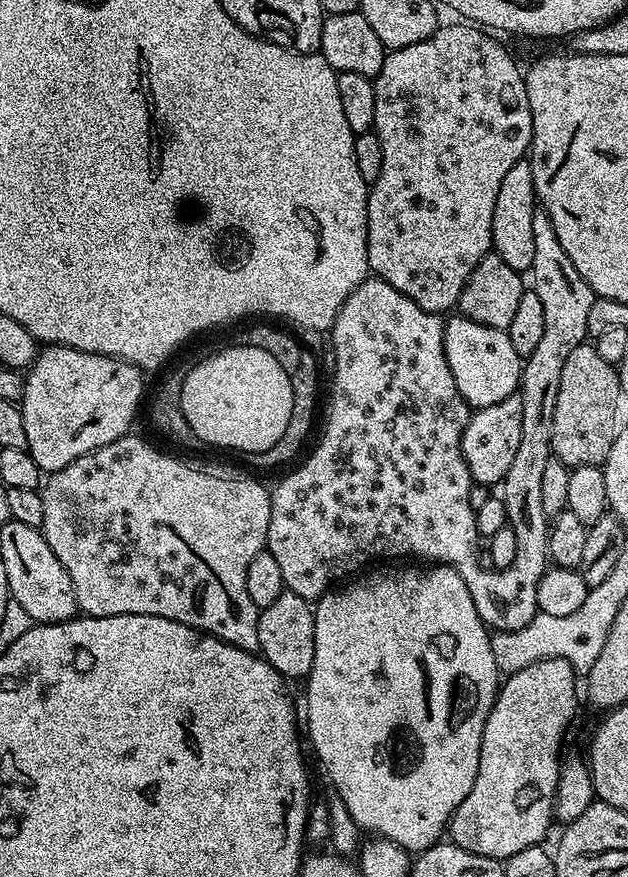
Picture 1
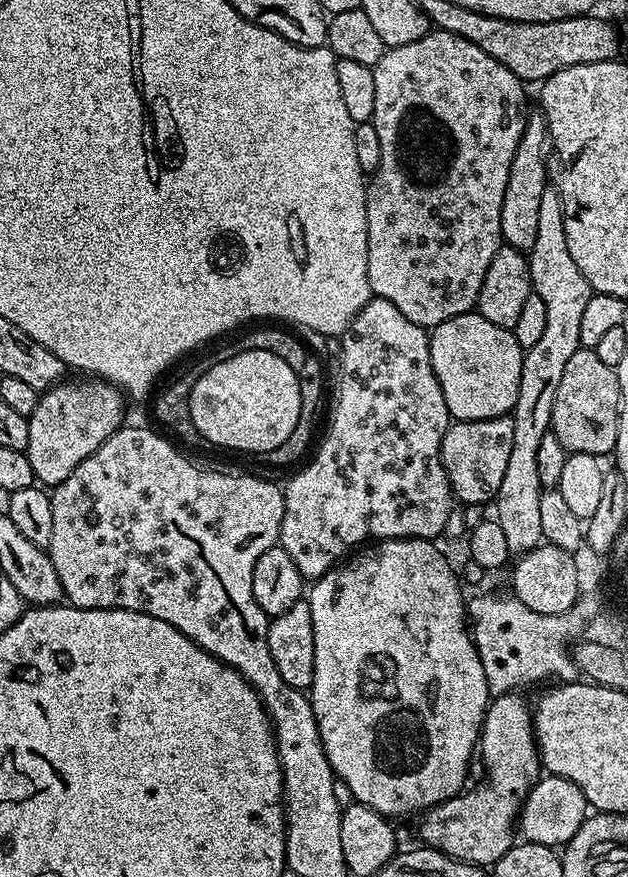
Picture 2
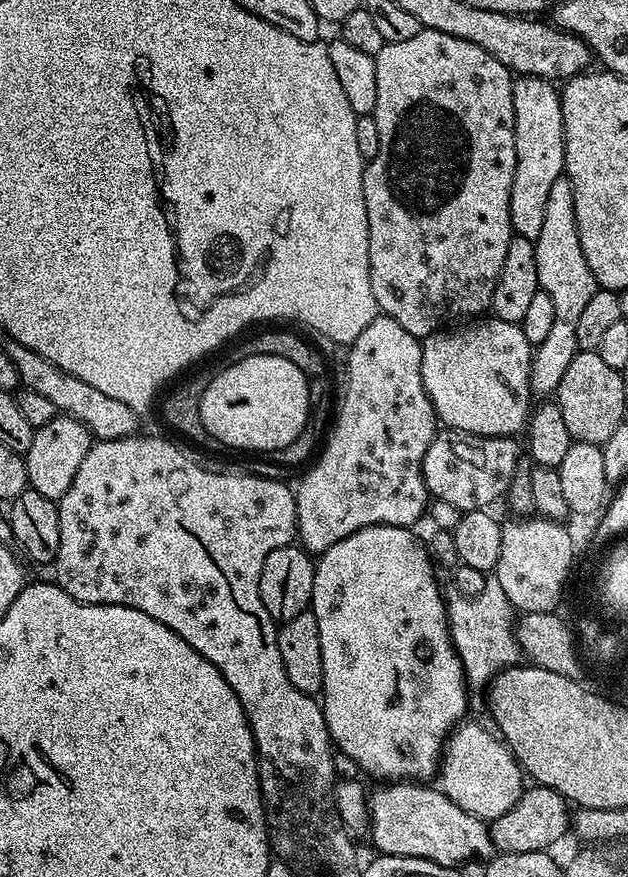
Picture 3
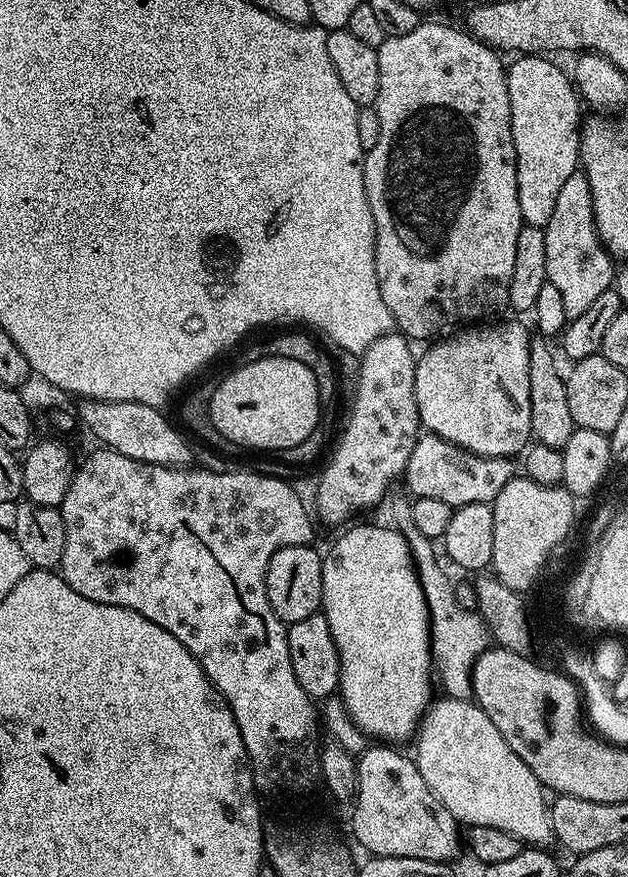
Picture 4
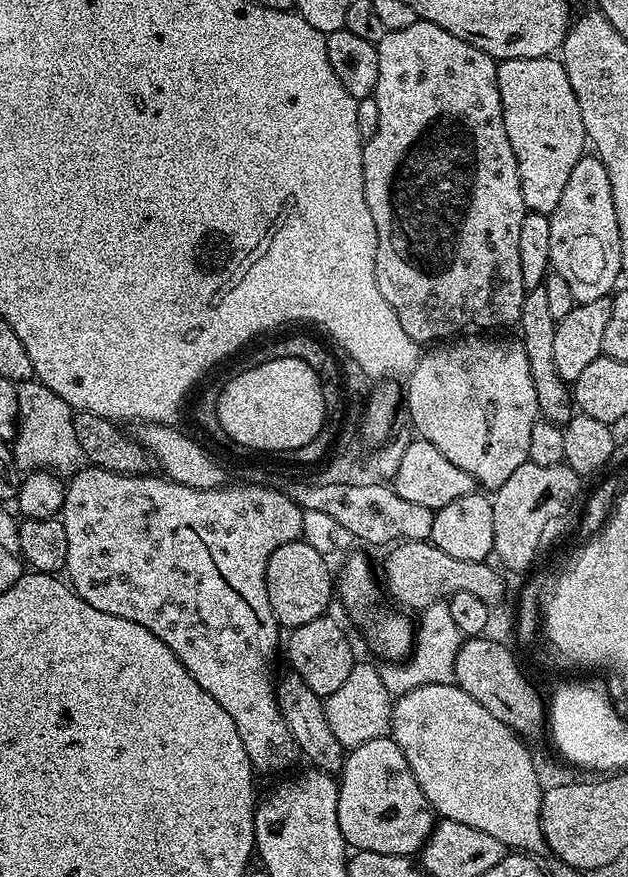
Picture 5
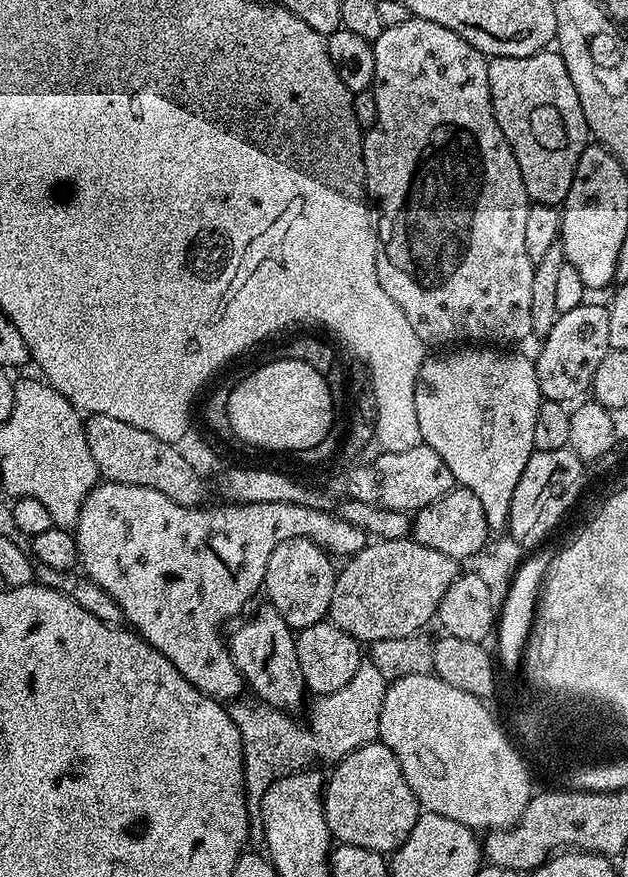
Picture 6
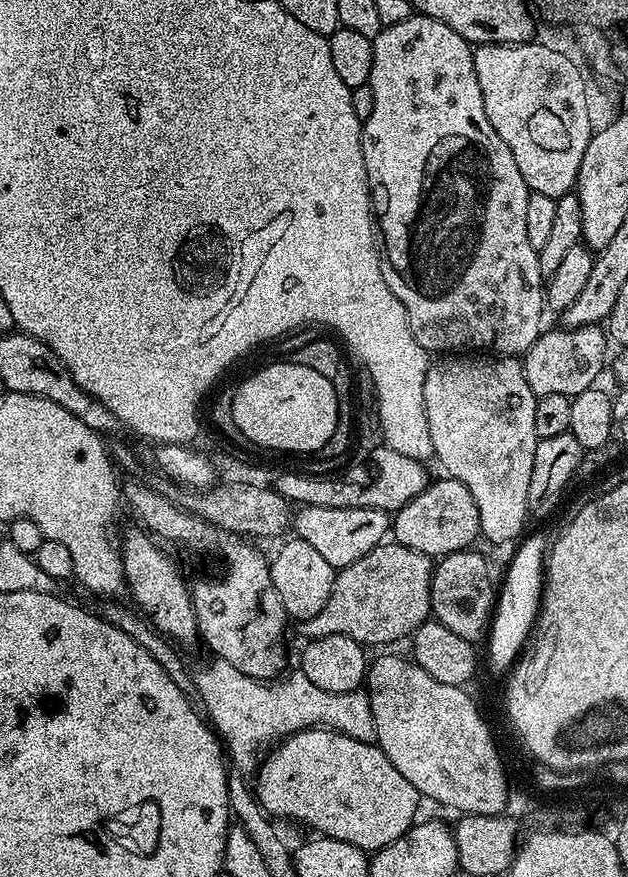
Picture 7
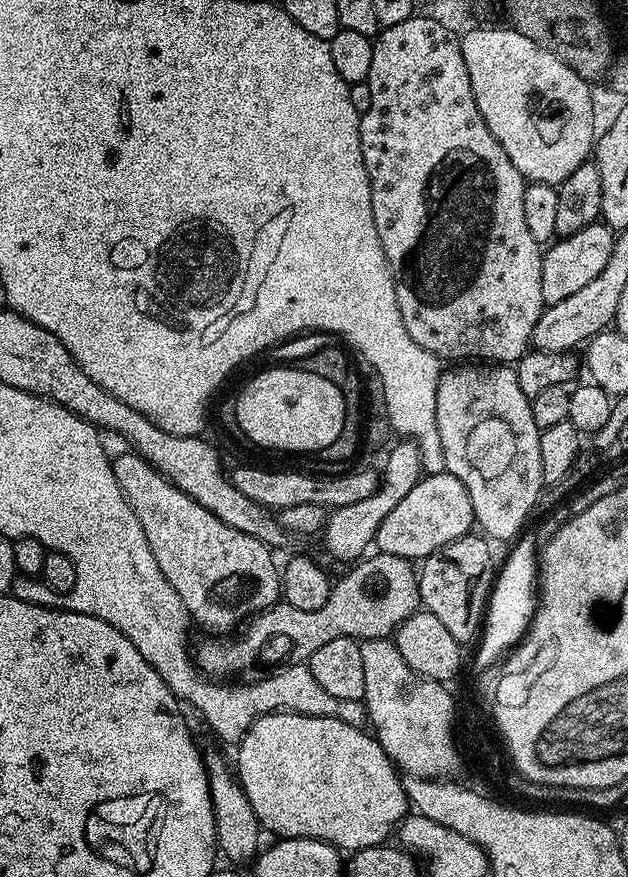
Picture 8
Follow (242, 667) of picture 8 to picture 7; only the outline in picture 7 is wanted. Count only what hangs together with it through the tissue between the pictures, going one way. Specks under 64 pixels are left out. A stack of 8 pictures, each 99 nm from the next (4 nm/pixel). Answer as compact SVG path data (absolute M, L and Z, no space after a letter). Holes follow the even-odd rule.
M385 542L370 550L370 554L362 554L350 566L339 569L334 582L334 590L330 590L330 602L314 614L314 618L303 621L305 637L317 640L323 636L342 634L346 638L354 638L360 644L392 644L395 640L411 637L429 619L432 611L432 569L433 561L420 552L410 550L395 542Z

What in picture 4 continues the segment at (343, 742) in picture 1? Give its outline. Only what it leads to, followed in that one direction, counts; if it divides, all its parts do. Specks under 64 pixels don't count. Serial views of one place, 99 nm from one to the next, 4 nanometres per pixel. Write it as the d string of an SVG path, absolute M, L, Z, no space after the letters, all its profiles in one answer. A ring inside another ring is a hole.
M373 522L355 524L345 527L332 549L322 556L320 606L322 615L328 620L330 634L334 634L334 646L340 659L338 697L365 737L372 739L373 736L376 742L411 741L434 700L431 622L426 598L406 538L396 530L383 529Z

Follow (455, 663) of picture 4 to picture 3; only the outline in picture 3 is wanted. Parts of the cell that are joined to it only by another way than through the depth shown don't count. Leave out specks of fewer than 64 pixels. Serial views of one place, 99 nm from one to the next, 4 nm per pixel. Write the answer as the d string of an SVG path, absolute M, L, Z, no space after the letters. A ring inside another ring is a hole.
M487 573L486 578L485 589L478 595L464 596L455 586L449 587L446 592L452 644L463 664L466 682L473 693L483 693L493 677L515 667L522 658L515 631L516 610L503 593L496 573Z

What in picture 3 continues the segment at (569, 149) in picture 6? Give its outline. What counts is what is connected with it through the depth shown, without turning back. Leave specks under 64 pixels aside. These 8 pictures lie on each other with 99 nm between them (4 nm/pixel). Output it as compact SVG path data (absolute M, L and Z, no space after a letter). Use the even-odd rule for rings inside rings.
M517 75L512 82L514 90L514 146L516 147L516 165L514 182L510 186L510 222L515 235L530 238L533 242L542 231L546 214L546 198L554 182L564 175L564 123L562 122L562 102L557 85L550 80L537 76Z

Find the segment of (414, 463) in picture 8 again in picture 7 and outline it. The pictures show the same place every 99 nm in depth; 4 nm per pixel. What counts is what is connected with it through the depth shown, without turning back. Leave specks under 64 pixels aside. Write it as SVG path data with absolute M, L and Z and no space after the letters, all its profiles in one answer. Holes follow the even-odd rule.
M304 506L295 513L294 532L299 539L310 542L310 546L314 546L314 550L318 550L332 568L339 570L385 543L390 532L390 516L377 508Z

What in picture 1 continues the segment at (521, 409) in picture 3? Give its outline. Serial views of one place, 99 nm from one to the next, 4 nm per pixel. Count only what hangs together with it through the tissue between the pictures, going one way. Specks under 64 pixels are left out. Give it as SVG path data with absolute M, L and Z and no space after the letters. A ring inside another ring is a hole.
M459 314L453 316L453 320L449 319L444 325L446 362L450 366L450 374L454 374L454 386L458 386L458 394L462 394L469 409L494 406L494 402L502 402L502 398L513 395L520 387L522 358L518 354L518 350L514 350L514 345L510 343L507 331L503 328L482 326Z

